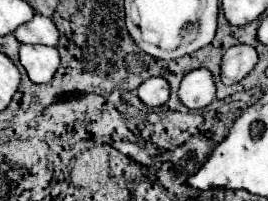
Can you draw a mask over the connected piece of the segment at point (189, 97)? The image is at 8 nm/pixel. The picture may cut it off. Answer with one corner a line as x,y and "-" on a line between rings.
197,68
197,70
189,72
181,80
179,98
191,110
209,106
215,100
215,82
213,82
211,72
207,68

